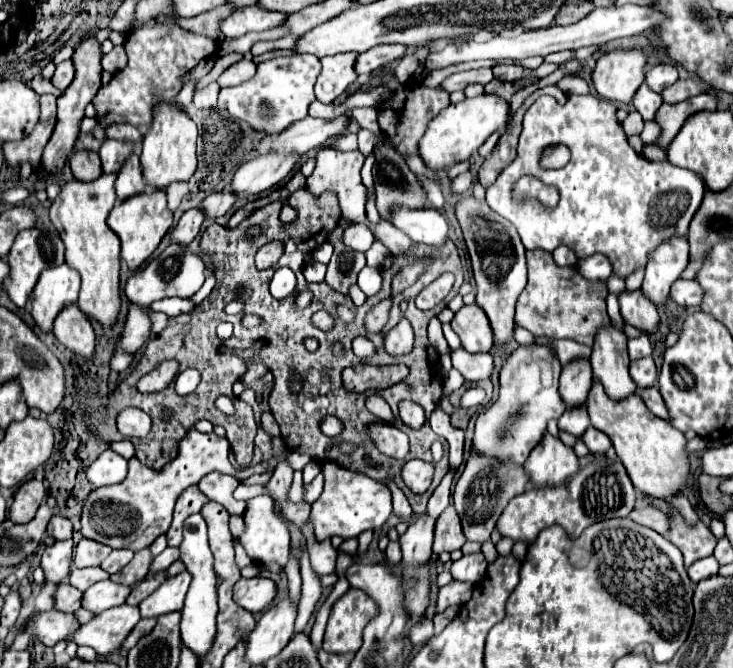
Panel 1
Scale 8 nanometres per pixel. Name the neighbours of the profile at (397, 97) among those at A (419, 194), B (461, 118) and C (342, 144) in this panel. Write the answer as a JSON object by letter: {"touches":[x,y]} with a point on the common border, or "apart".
{"A":{"touches":[394,148]},"B":{"touches":[427,126]},"C":"apart"}

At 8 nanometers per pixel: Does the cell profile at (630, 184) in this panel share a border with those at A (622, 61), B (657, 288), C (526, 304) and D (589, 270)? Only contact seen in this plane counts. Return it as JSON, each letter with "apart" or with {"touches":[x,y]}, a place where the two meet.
{"A":{"touches":[609,99]},"B":{"touches":[660,244]},"C":{"touches":[539,248]},"D":{"touches":[605,256]}}

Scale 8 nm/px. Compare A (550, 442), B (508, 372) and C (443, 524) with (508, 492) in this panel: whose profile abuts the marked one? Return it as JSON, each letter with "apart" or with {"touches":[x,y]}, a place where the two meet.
{"A":{"touches":[527,475]},"B":{"touches":[496,458]},"C":{"touches":[460,521]}}

